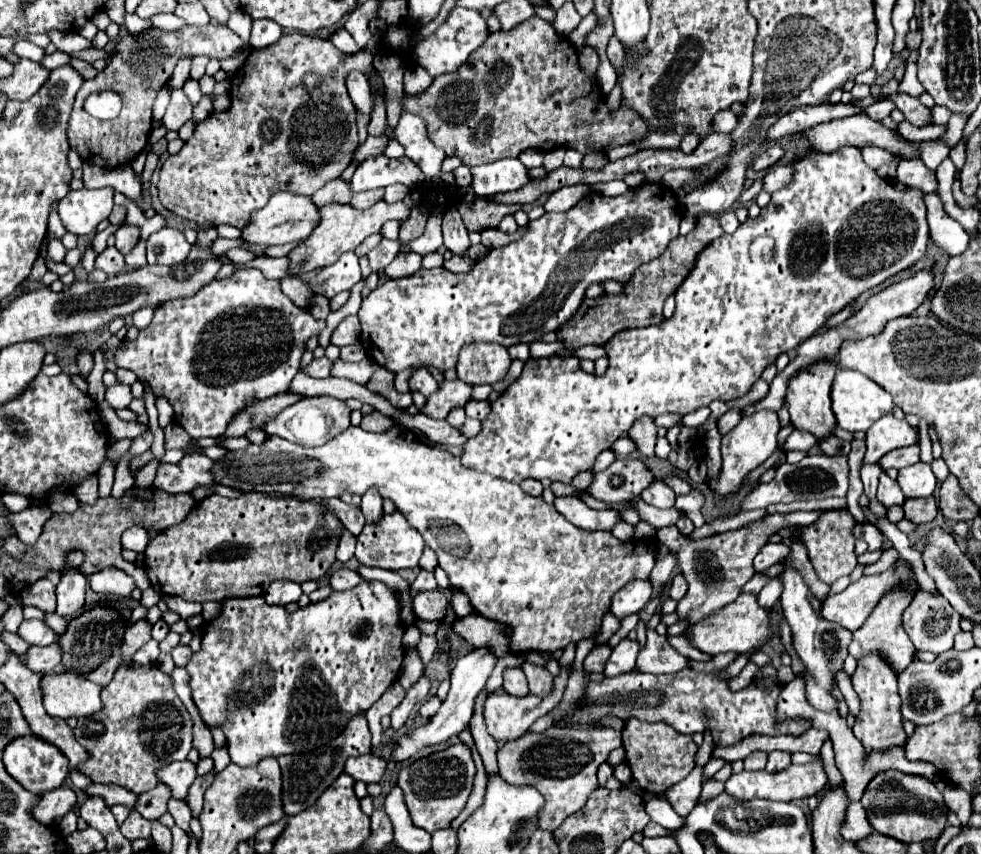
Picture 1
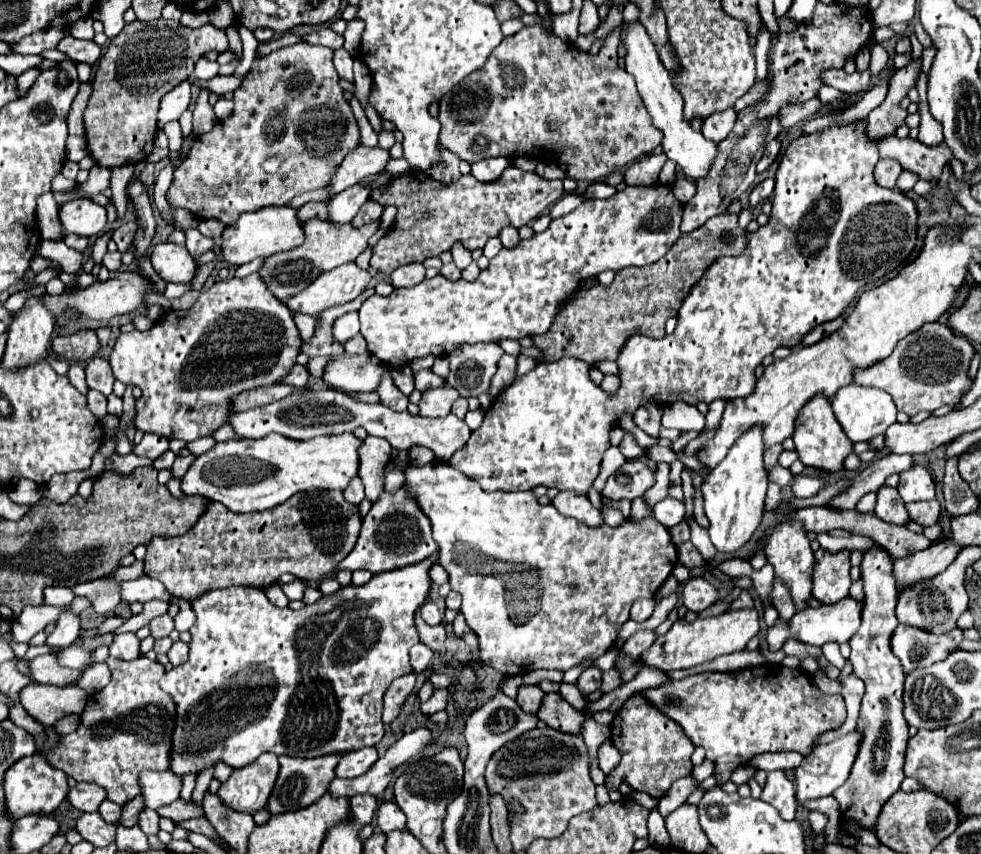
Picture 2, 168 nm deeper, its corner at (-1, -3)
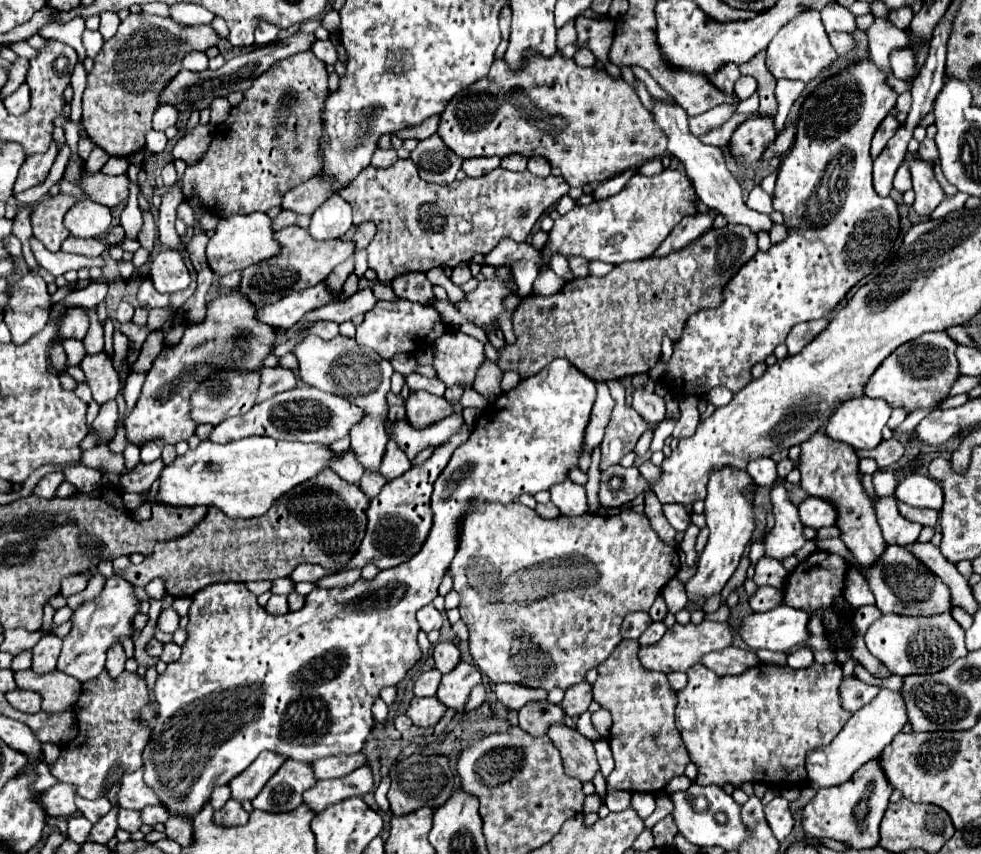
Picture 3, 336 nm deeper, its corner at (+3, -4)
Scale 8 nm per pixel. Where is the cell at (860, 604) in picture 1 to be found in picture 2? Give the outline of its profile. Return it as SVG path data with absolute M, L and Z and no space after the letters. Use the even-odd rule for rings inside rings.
M852 597L842 599L842 603L830 603L830 605L820 605L820 607L808 607L800 613L796 613L788 623L784 623L782 619L778 619L778 623L774 627L768 629L768 648L770 651L780 651L782 643L788 637L794 637L802 643L808 645L818 645L822 647L824 643L848 643L852 639L852 635L858 631L860 627L860 613L862 613L862 601L856 601Z

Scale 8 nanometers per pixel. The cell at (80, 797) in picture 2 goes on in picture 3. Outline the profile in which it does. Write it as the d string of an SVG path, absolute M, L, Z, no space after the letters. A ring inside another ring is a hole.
M58 782L42 792L42 808L46 808L48 816L72 816L78 810L74 796L74 786Z

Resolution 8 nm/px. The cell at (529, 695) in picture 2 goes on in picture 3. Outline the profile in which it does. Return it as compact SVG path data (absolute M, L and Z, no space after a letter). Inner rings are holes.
M546 700L530 702L518 712L518 722L524 732L530 736L546 736L552 724L564 724L564 712L560 706L554 706Z

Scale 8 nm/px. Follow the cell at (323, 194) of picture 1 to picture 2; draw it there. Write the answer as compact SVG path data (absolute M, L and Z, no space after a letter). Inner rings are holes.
M310 201L310 203L306 203L306 205L302 205L302 207L298 209L298 219L302 219L302 221L308 221L308 219L312 219L312 217L328 219L326 207L328 207L328 203L324 203L324 201L320 201L320 203Z

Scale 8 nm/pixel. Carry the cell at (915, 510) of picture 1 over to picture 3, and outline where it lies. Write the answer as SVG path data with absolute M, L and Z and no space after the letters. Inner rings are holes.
M898 502L898 512L900 512L906 520L918 522L918 524L922 524L922 526L936 526L936 520L938 520L938 512L928 510L928 508L914 508L914 506L902 504L902 502Z

